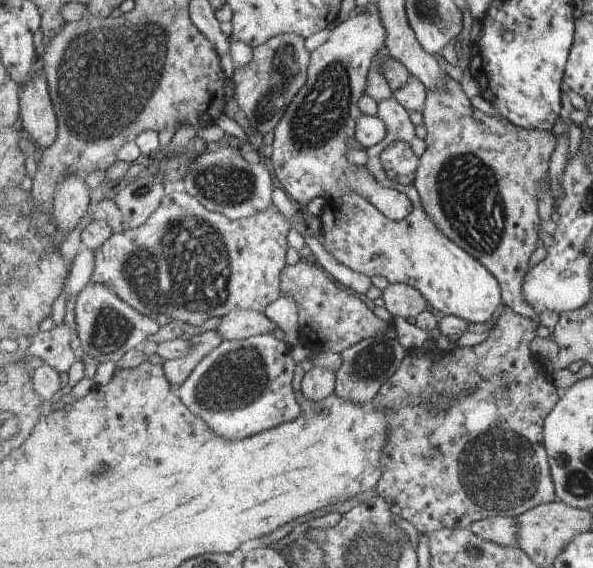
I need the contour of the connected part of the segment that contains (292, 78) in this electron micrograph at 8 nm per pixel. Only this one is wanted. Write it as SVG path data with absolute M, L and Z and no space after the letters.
M298 34L277 35L252 51L250 63L235 67L233 79L238 107L247 116L248 124L262 136L274 131L296 94L306 85L312 52L306 49L304 39Z

